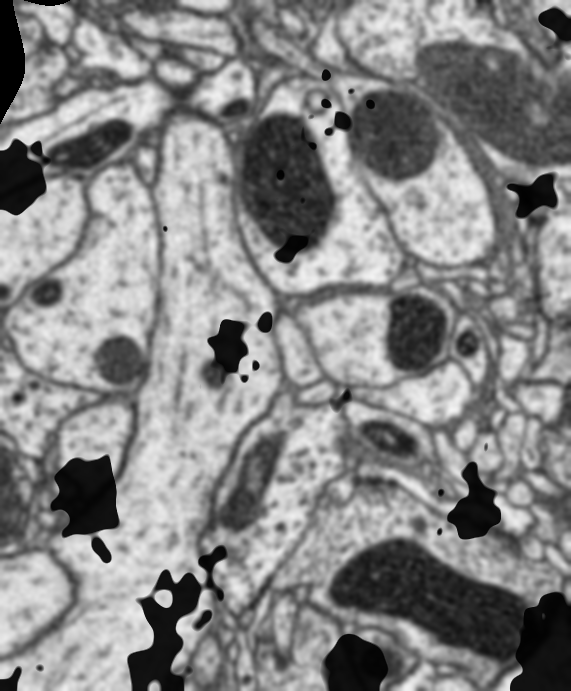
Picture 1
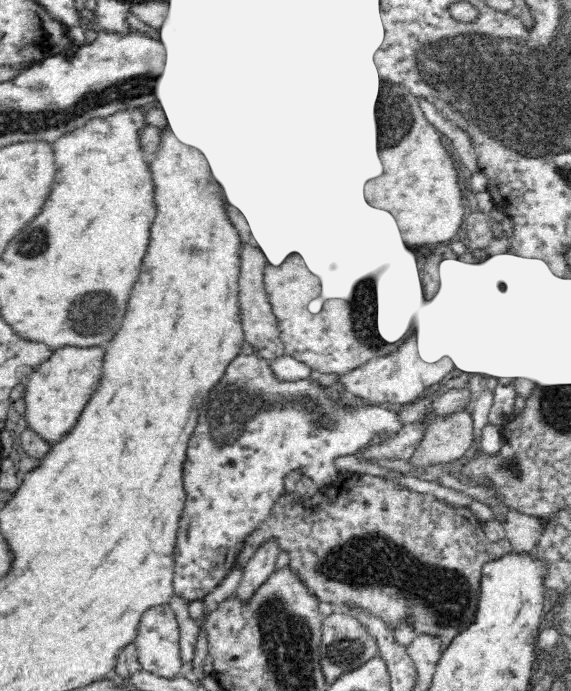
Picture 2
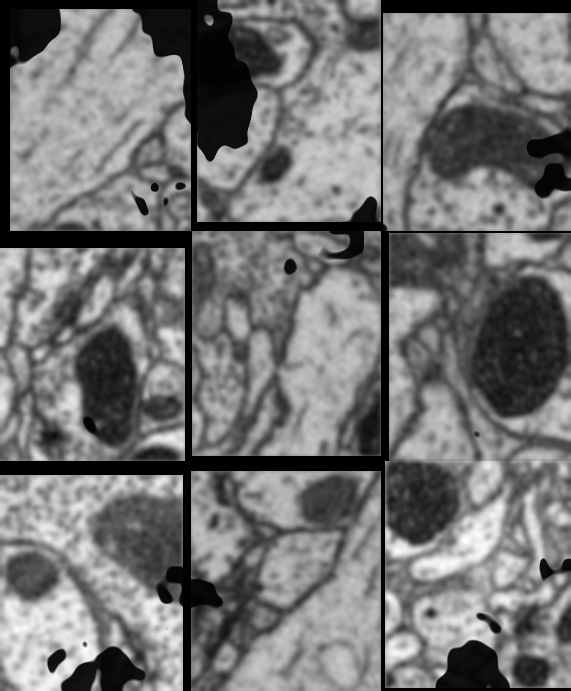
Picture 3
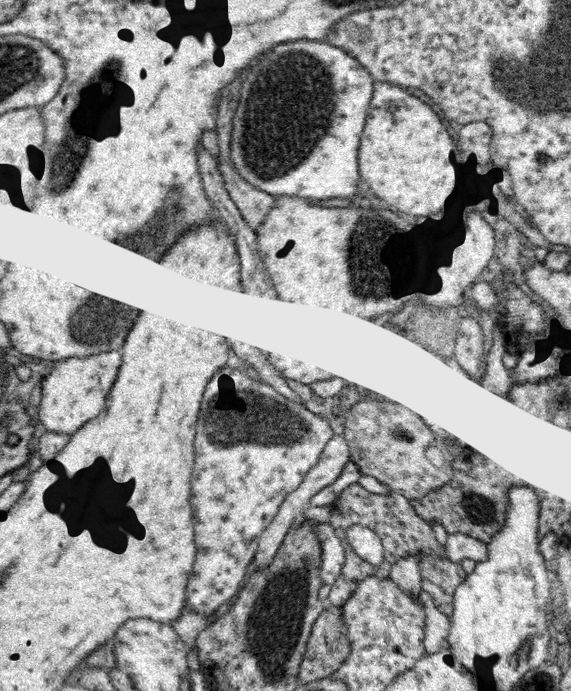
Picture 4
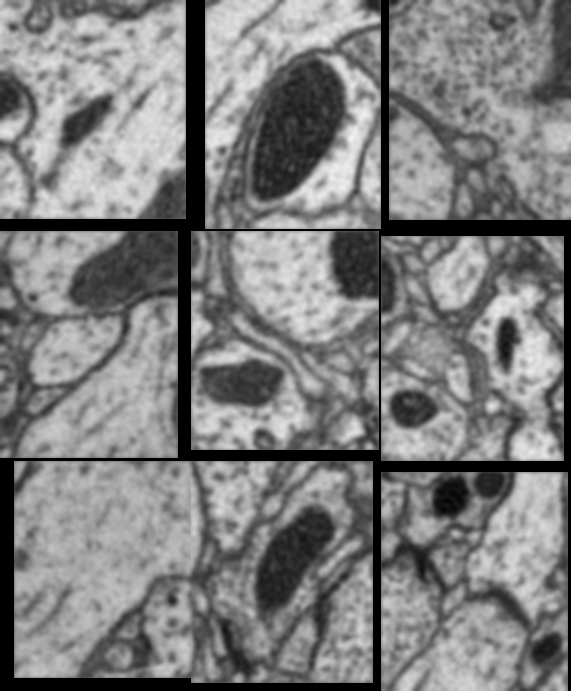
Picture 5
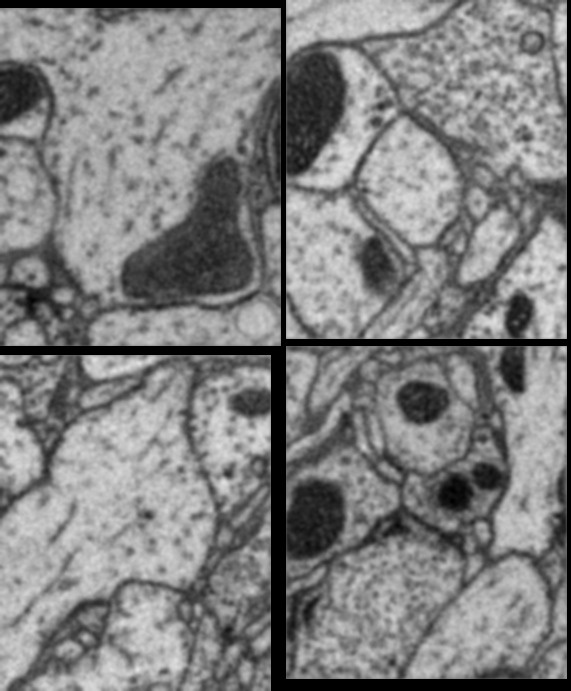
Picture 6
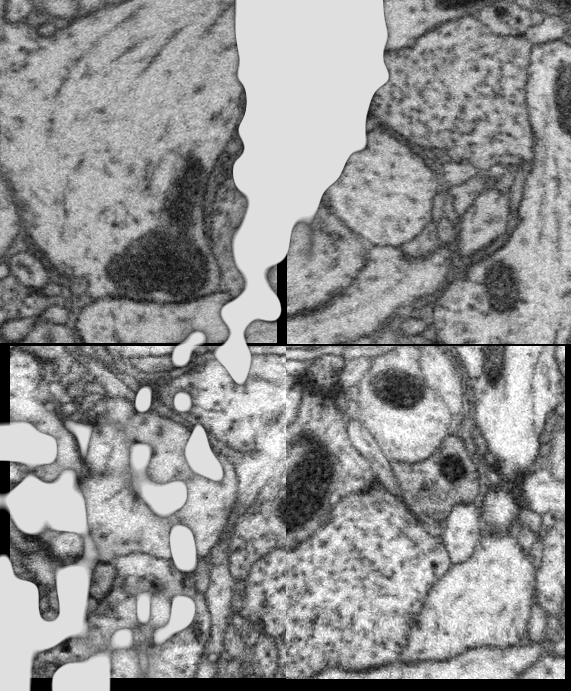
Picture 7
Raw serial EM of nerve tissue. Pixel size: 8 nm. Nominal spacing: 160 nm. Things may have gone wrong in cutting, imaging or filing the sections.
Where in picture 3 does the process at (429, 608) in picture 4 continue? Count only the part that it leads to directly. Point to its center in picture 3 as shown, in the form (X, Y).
(262, 353)

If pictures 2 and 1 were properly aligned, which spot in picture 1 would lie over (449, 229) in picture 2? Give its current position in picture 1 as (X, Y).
(476, 251)

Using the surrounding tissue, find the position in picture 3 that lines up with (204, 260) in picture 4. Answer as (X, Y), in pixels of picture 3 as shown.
(425, 24)

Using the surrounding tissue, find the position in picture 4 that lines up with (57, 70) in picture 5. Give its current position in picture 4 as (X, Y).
(73, 37)

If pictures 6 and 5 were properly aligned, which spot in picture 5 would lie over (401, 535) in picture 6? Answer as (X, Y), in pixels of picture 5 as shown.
(396, 550)

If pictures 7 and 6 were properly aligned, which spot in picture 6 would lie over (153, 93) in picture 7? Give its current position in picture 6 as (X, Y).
(187, 102)

